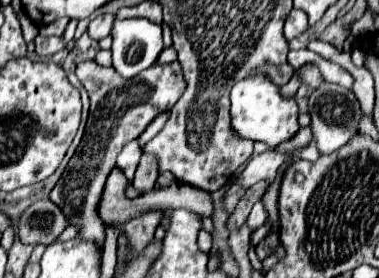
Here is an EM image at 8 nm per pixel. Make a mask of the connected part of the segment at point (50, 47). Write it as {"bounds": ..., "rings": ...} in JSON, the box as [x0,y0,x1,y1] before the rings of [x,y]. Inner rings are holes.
{"bounds":[34,19,76,57],"rings":[[[72,19],[68,23],[64,35],[60,35],[60,37],[42,37],[42,35],[38,35],[36,41],[34,41],[36,43],[36,55],[50,57],[50,55],[66,49],[66,45],[74,39],[74,29],[76,29],[76,19]]]}

